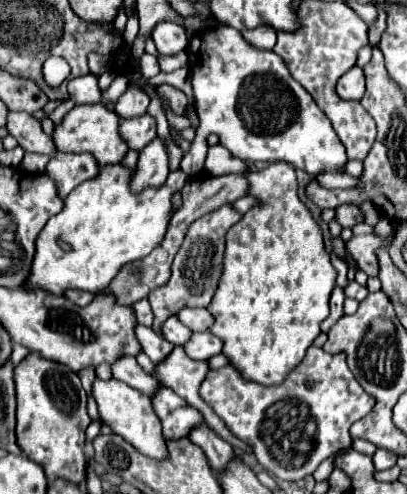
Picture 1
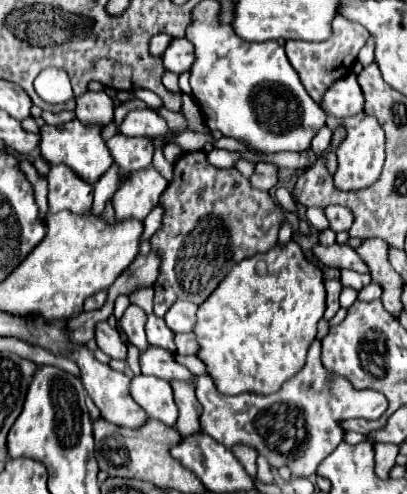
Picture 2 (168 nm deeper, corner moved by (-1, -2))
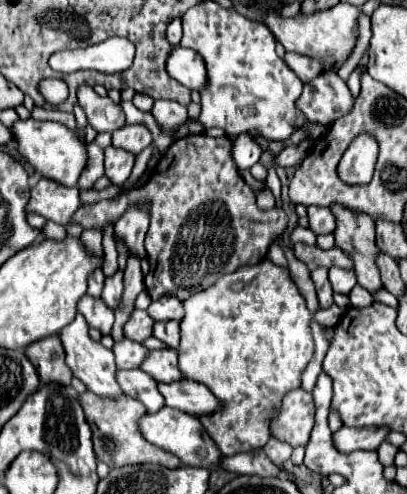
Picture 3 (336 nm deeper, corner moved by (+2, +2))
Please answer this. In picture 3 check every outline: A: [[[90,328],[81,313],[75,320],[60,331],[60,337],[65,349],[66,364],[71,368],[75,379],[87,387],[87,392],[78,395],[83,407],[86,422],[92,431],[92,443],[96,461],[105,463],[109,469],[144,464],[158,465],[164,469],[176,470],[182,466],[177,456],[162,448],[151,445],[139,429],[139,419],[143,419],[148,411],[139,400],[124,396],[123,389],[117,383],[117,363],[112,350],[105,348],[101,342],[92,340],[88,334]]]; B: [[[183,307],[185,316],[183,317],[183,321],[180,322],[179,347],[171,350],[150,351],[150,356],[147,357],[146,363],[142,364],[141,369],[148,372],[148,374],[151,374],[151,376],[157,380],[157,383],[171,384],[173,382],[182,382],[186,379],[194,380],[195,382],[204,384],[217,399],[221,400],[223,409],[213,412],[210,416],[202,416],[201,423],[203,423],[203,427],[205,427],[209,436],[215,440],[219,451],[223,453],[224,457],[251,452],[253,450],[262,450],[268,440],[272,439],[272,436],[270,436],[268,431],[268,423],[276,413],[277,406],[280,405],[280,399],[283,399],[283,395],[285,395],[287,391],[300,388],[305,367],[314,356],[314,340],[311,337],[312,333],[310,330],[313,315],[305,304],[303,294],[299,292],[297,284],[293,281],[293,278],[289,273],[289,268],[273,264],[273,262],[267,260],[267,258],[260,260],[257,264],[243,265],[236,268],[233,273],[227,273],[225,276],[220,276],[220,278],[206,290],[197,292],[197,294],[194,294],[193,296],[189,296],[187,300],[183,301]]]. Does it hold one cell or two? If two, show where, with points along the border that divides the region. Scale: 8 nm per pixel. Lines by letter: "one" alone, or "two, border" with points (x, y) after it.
A: two, border (88, 391), (92, 391), (101, 398), (117, 399), (124, 396)
B: two, border (176, 349), (178, 367), (186, 378)

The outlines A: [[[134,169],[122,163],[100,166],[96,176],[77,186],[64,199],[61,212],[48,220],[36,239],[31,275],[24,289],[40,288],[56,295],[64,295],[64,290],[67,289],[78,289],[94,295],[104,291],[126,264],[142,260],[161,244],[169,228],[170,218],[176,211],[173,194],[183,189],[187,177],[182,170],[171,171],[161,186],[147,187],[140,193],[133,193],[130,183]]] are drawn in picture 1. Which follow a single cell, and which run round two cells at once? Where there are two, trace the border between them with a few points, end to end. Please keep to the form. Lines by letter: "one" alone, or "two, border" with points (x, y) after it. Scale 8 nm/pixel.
A: one

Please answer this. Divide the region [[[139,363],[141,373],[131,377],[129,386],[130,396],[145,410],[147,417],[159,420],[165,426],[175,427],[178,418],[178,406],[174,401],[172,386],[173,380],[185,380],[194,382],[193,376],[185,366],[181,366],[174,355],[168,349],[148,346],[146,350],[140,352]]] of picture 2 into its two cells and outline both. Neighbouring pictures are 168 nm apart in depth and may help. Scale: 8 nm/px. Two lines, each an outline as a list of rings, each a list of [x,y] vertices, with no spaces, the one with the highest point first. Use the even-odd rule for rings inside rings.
[[[148,346],[146,350],[140,352],[139,360],[142,374],[169,382],[173,380],[194,382],[196,379],[185,366],[174,360],[173,353],[168,349]]]
[[[138,374],[131,377],[129,392],[135,403],[145,410],[147,417],[159,420],[165,426],[175,427],[178,406],[169,381]]]

